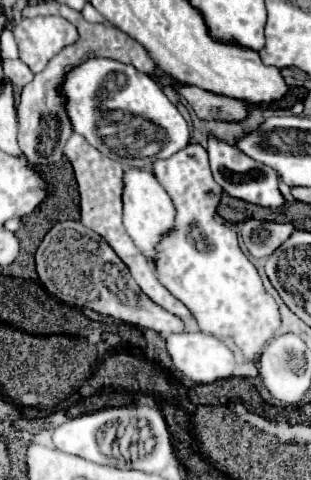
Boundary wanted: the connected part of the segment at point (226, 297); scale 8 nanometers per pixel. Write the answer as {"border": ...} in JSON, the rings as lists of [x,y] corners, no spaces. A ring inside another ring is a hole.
{"border":[[[188,144],[178,154],[158,160],[152,164],[154,174],[158,182],[164,186],[164,190],[172,196],[176,206],[176,228],[174,234],[168,234],[158,244],[158,266],[156,276],[162,282],[162,286],[174,294],[196,318],[202,332],[212,336],[230,336],[234,344],[240,348],[240,352],[256,366],[260,368],[260,354],[266,348],[266,344],[274,338],[274,334],[280,328],[280,310],[276,300],[266,292],[262,278],[254,264],[244,256],[244,252],[238,246],[236,232],[228,226],[220,224],[216,216],[216,206],[220,200],[220,186],[214,182],[210,166],[208,166],[208,154],[200,144]]]}

